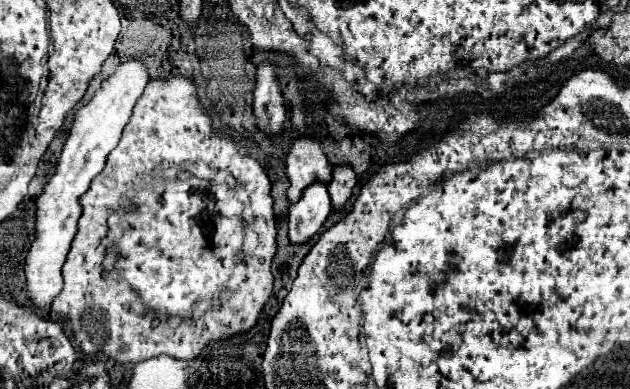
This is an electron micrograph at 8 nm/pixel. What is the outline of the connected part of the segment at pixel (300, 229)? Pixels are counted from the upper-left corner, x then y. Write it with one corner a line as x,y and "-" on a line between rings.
312,184
304,190
300,202
290,206
288,212
288,238
290,244
302,246
312,240
324,226
330,214
330,196
326,184

